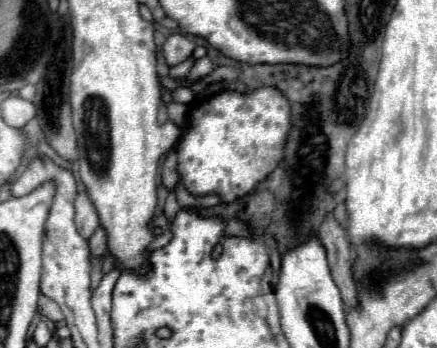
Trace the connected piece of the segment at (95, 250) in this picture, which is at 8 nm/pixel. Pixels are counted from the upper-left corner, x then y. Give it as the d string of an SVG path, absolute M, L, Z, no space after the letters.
M103 227L95 229L95 233L89 239L89 245L91 245L91 257L107 253L107 237L105 237L105 229Z

